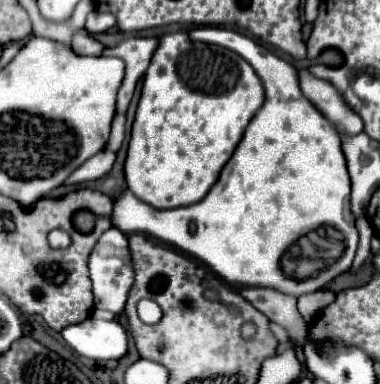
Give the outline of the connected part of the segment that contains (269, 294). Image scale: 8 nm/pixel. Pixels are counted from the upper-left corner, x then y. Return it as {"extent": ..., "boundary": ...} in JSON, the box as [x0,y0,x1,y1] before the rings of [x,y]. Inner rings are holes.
{"extent":[235,287,307,347],"boundary":[[[235,287],[255,309],[265,313],[271,321],[279,323],[285,331],[289,341],[295,347],[305,345],[307,323],[297,309],[297,299],[293,295],[279,293],[275,289],[259,289],[259,287]]]}

